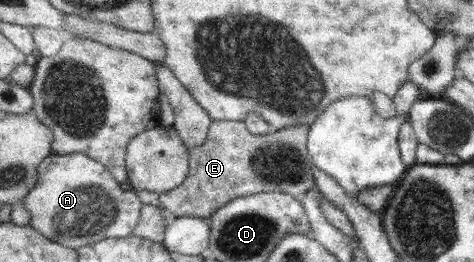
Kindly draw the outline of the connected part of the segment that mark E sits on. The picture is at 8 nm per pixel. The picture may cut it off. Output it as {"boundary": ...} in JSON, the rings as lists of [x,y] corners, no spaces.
{"boundary":[[[213,120],[205,142],[199,147],[187,148],[188,173],[183,183],[160,195],[160,202],[170,218],[197,216],[207,219],[215,210],[229,201],[257,192],[285,192],[301,200],[315,187],[313,161],[307,150],[310,125],[295,125],[272,131],[266,135],[252,135],[242,121]]]}

